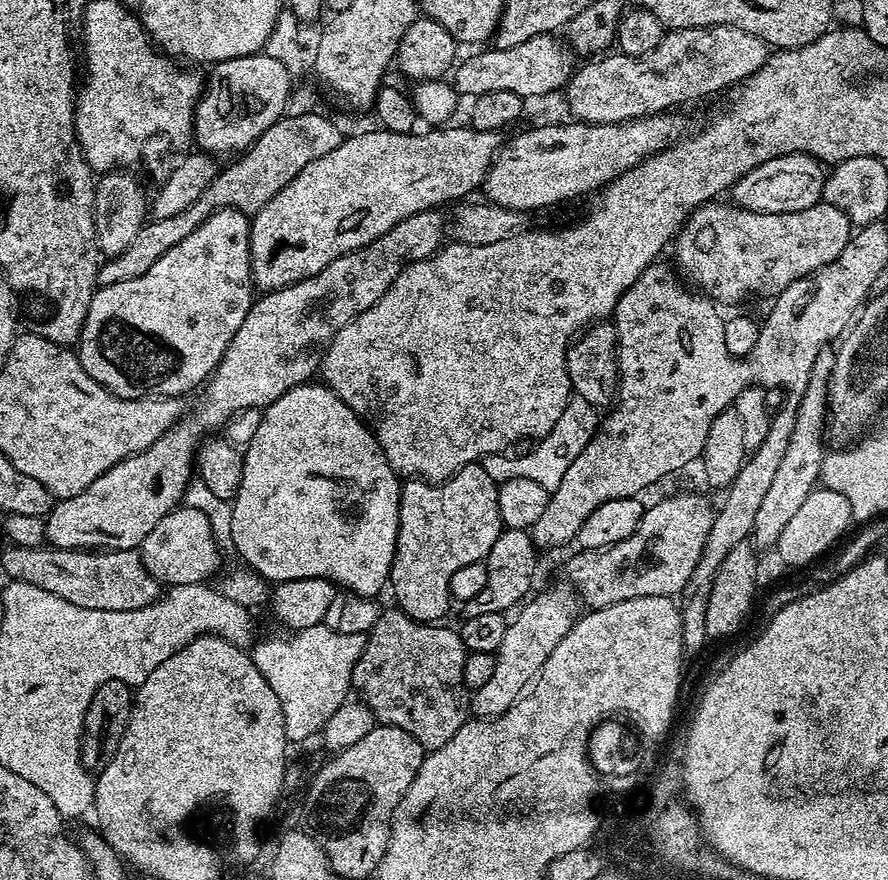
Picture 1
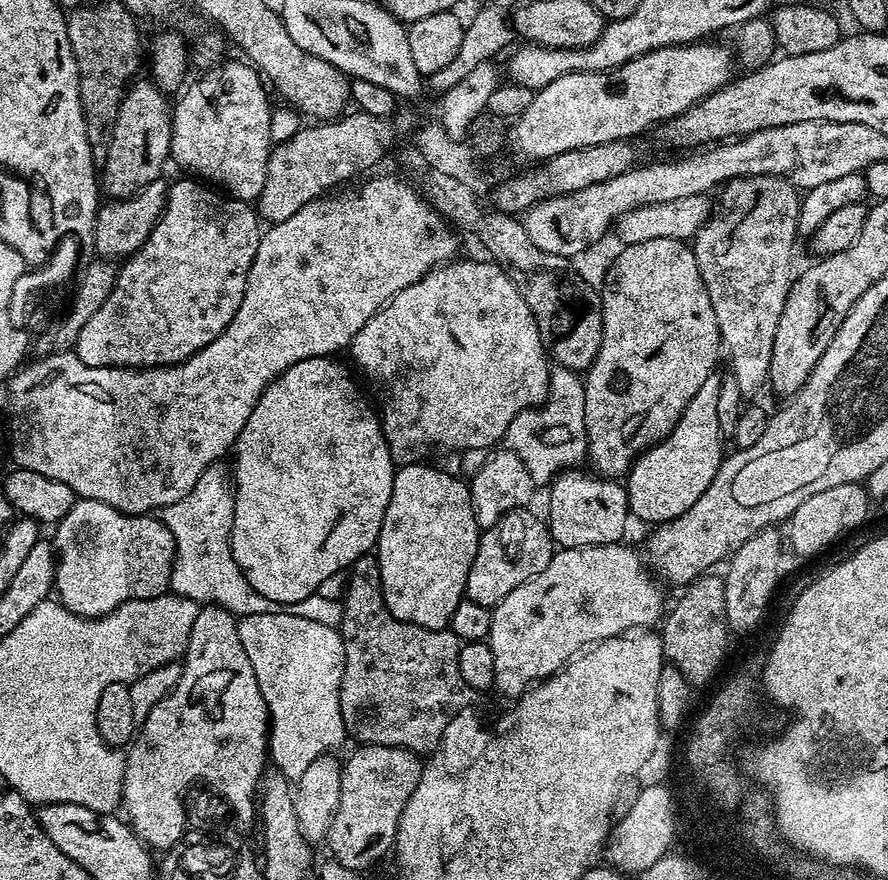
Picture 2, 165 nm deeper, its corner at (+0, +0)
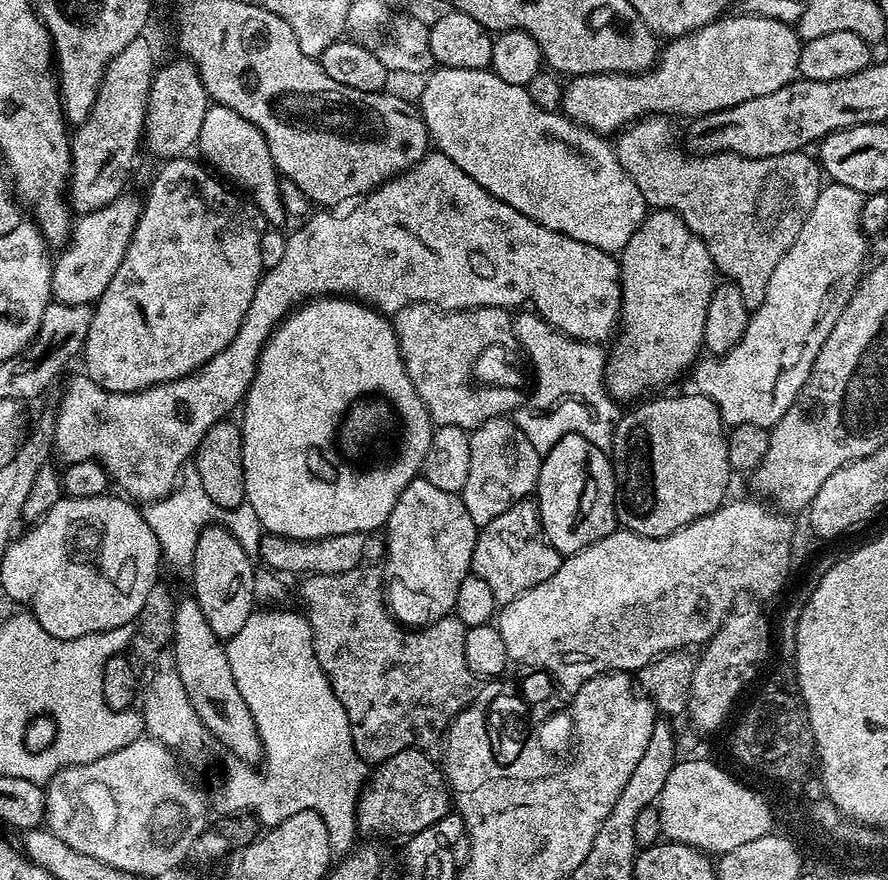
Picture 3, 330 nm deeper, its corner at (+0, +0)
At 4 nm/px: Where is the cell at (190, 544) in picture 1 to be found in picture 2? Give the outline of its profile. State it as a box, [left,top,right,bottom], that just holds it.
[54,499,176,616]

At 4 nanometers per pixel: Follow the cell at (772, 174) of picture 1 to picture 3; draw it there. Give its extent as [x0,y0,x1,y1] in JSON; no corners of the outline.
[418,67,646,254]

